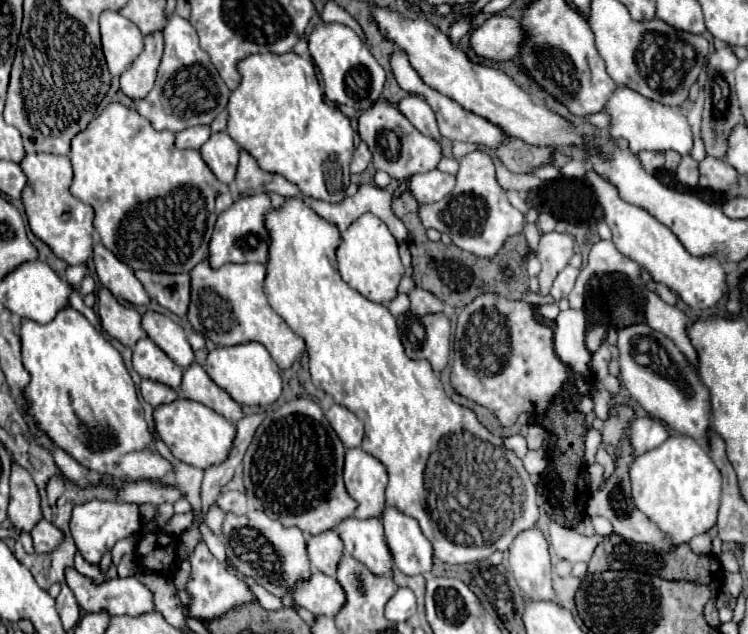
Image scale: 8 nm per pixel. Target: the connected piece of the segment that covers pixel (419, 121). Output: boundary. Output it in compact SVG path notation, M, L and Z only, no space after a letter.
M410 94L406 98L402 98L398 102L398 110L412 122L416 124L416 128L426 134L426 136L440 136L438 126L436 126L436 118L432 108L428 106L428 102L424 98L418 98L416 94Z

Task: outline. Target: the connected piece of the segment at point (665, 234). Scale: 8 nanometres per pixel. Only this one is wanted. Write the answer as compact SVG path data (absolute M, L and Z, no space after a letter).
M588 168L588 172L586 172L586 180L592 184L592 188L604 208L604 214L606 214L604 222L610 226L610 230L614 234L614 246L624 256L632 258L636 264L640 264L644 270L648 270L652 280L668 286L672 292L678 294L680 300L684 300L688 306L698 308L698 310L712 308L728 294L730 288L726 284L726 272L724 272L718 256L692 256L670 228L660 224L646 210L620 200L616 188L612 188L612 184L608 184L608 180L604 180L596 172L592 172L592 168Z

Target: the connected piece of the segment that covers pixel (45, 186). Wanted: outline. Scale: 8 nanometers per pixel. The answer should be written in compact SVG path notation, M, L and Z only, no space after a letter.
M26 154L20 162L20 168L28 180L22 190L22 204L32 234L48 244L50 250L66 264L84 264L92 256L94 212L68 190L68 168L72 168L70 158L56 154Z

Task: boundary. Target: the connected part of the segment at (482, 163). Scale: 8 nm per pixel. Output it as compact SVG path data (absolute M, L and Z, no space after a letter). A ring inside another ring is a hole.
M476 150L464 156L456 178L456 188L448 196L432 204L418 206L418 218L424 228L436 228L438 232L448 234L458 248L482 258L494 258L508 236L522 232L524 214L508 202L506 190L496 182L494 164L488 154Z

